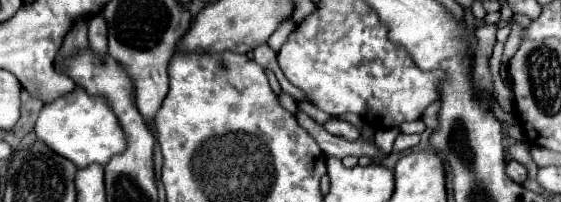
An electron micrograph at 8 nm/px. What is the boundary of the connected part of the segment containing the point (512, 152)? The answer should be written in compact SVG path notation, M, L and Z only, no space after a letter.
M515 143L515 145L511 145L511 147L507 149L507 153L509 153L511 159L523 163L523 165L529 169L529 177L531 177L531 179L537 175L539 167L533 163L533 159L531 159L531 155L529 155L529 149L527 149L523 143Z

